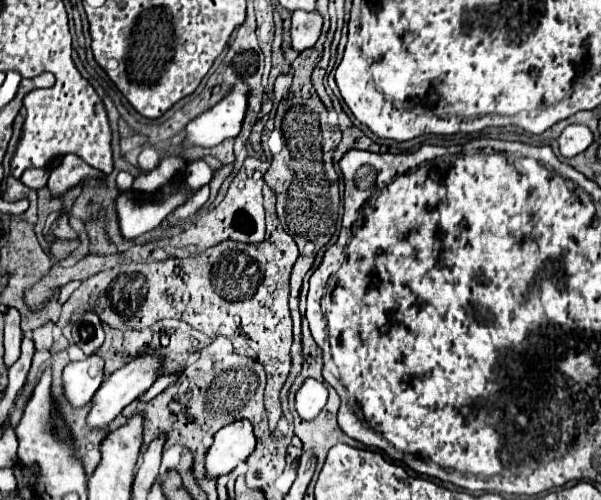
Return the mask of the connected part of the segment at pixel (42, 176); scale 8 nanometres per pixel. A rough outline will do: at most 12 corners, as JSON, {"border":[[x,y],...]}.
{"border":[[28,170],[22,182],[40,190],[48,182],[48,170]]}

